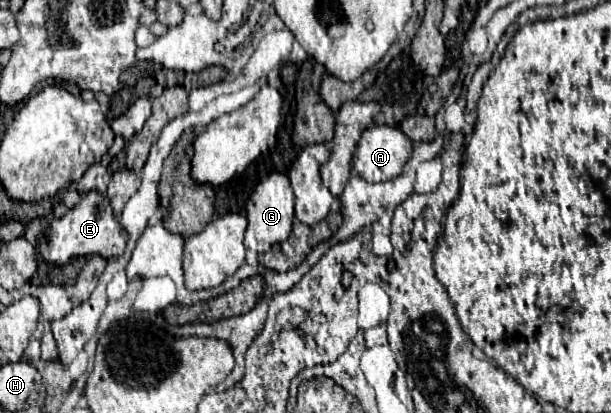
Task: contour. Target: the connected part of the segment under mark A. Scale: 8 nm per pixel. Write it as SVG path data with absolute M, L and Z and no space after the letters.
M374 125L362 133L354 153L356 173L372 183L394 179L412 155L412 141L400 127Z

